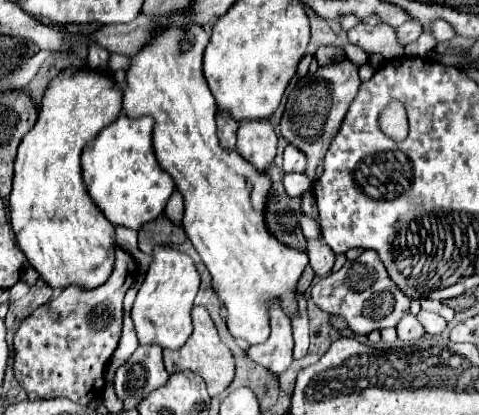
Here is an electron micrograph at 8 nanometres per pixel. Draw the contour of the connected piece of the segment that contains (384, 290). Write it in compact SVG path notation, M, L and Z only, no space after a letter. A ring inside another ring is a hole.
M371 249L363 251L363 255L355 261L345 261L345 265L327 277L323 277L311 291L313 301L331 315L341 315L349 329L359 335L367 335L373 329L395 327L403 315L409 313L409 297L389 281L381 259Z

